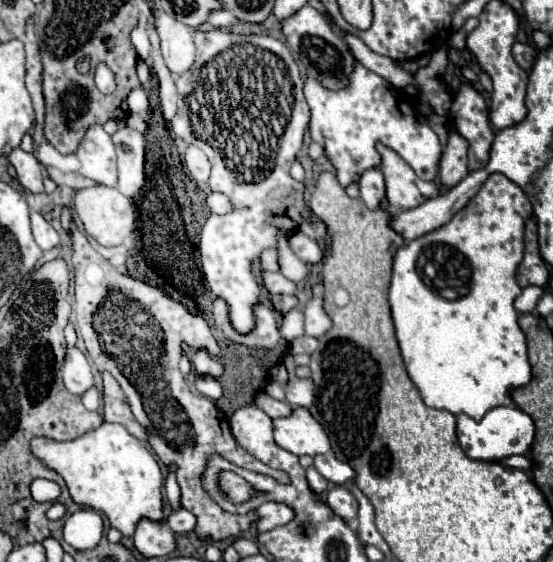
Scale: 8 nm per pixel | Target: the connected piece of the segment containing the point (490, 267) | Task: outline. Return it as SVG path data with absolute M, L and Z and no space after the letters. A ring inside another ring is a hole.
M491 175L481 191L459 211L447 225L407 241L395 251L393 279L389 286L388 301L399 349L411 381L417 385L427 407L445 409L453 415L467 413L473 419L481 419L489 409L499 405L511 405L511 391L531 381L531 365L527 361L525 335L517 325L517 311L513 307L521 287L515 281L517 267L523 259L523 235L525 219L531 217L527 195L505 175ZM441 245L441 293L433 293L417 273L417 257L423 247Z

